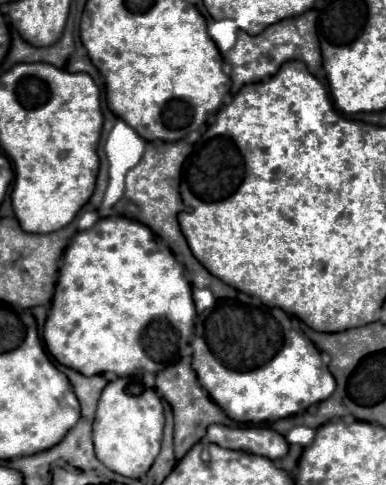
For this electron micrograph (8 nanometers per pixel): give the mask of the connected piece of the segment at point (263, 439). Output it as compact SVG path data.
M211 424L207 428L205 440L221 448L245 450L251 454L265 456L269 460L279 460L289 452L289 444L279 432L269 428L257 428L257 426L229 428L223 424Z

